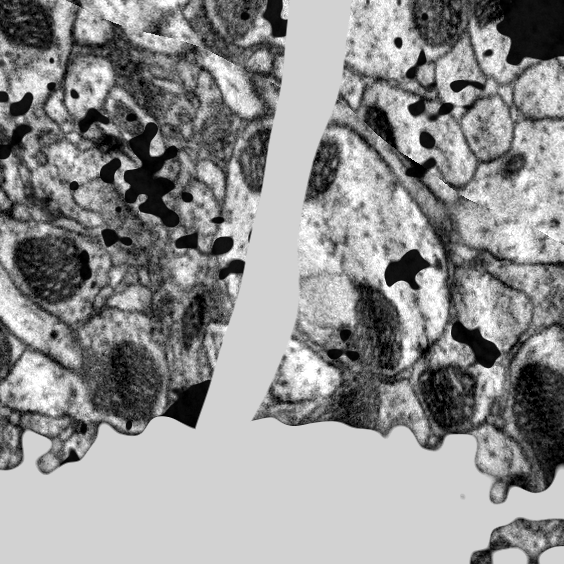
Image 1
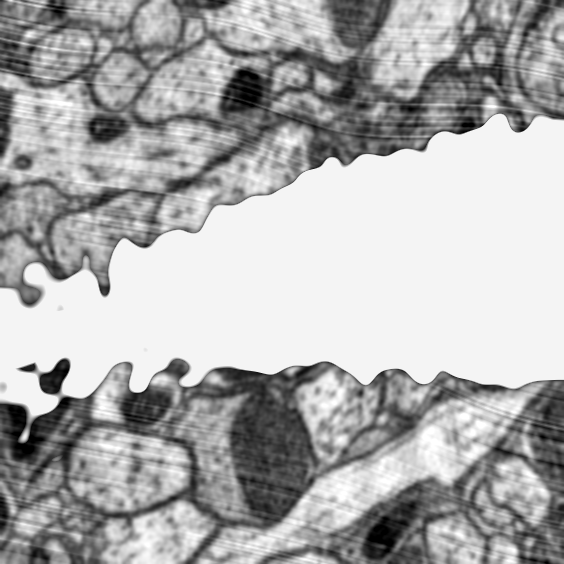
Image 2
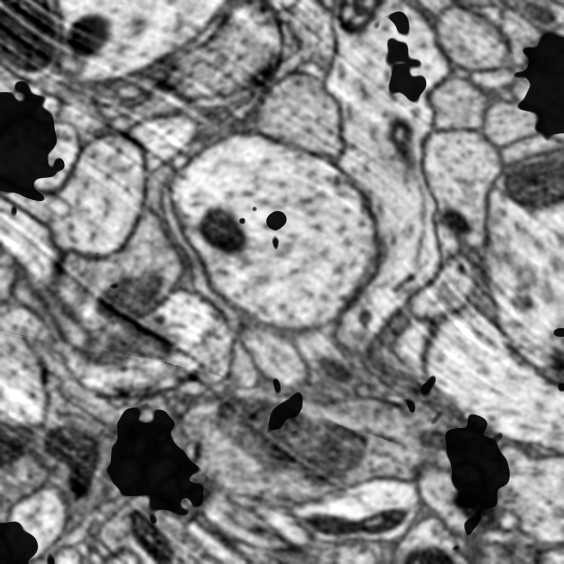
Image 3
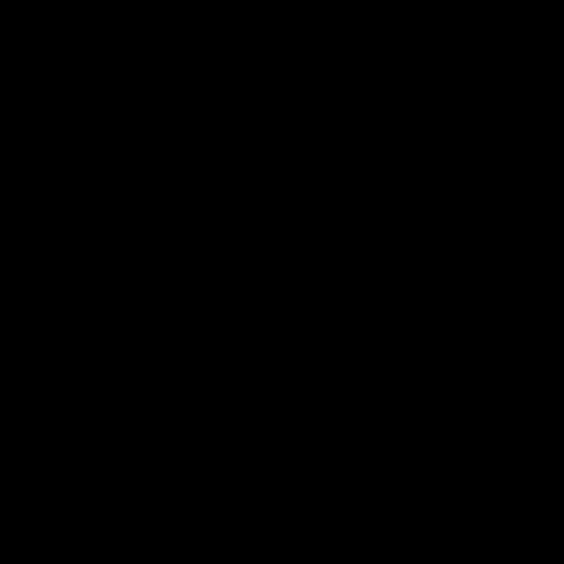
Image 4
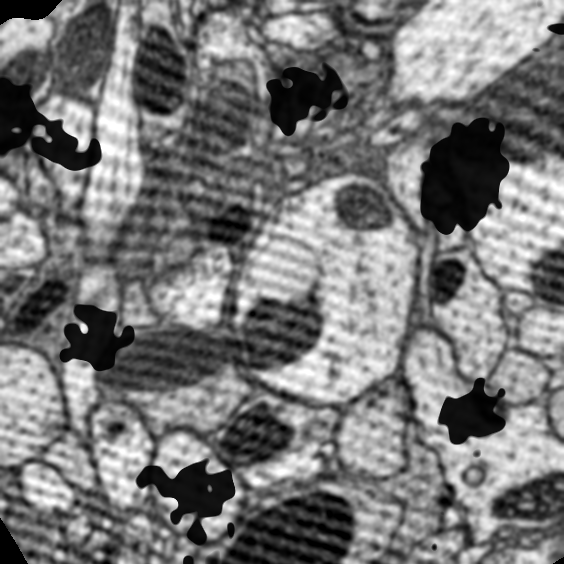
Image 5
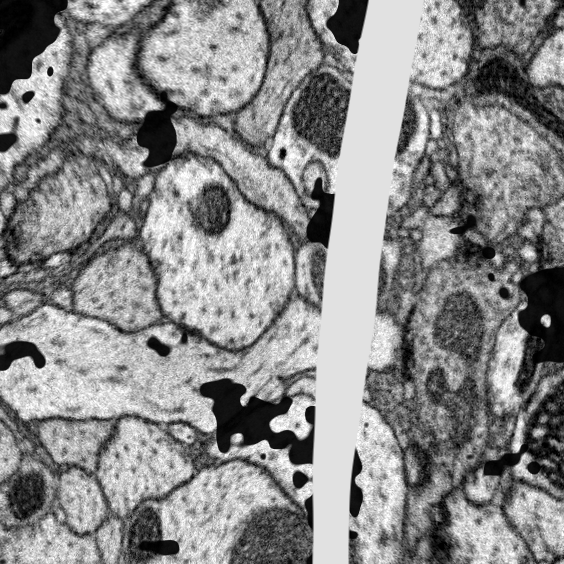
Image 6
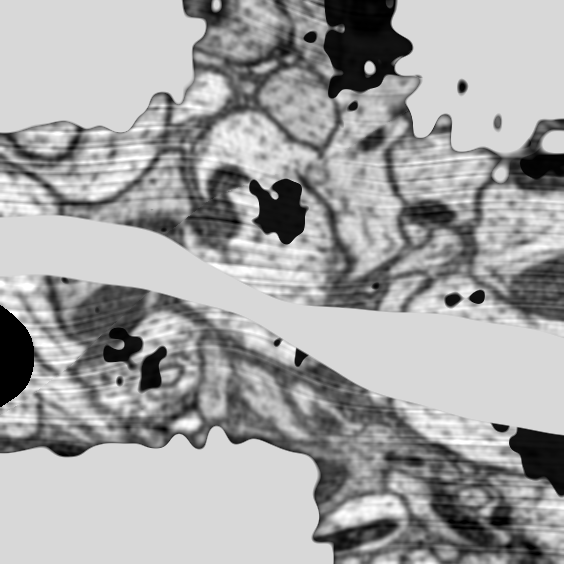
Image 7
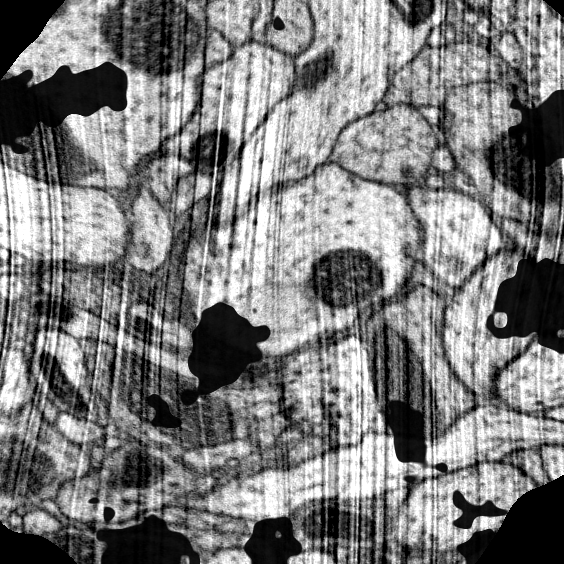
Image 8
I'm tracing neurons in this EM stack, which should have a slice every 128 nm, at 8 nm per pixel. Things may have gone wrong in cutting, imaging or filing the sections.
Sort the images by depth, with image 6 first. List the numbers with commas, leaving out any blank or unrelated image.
6, 3, 7, 8, 2, 5, 1

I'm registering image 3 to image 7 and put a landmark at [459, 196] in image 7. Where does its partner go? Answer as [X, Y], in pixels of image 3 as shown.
[469, 202]

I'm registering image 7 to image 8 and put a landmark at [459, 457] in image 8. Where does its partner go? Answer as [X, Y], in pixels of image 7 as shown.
[40, 335]

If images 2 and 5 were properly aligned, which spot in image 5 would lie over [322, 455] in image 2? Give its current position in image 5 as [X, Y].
[136, 321]

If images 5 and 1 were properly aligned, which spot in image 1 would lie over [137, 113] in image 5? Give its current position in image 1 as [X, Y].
[58, 317]

